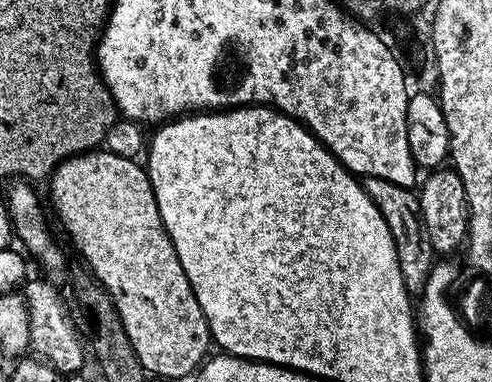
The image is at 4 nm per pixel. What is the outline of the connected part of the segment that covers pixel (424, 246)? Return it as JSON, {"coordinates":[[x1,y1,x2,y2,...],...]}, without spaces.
{"coordinates":[[365,178,363,185,375,208,379,208,383,220,387,220,387,228,391,228,407,292,410,296,421,295,435,265,435,251,427,236,427,228,423,224,420,197,410,187,400,186,382,178]]}

